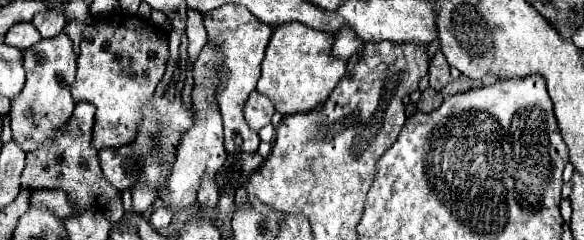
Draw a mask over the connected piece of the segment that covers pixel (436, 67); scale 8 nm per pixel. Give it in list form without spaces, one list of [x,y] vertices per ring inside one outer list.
[[[442,52],[434,54],[428,78],[430,78],[430,88],[434,88],[438,92],[450,82],[450,66],[448,66],[448,62],[446,62],[446,58],[444,58]]]

